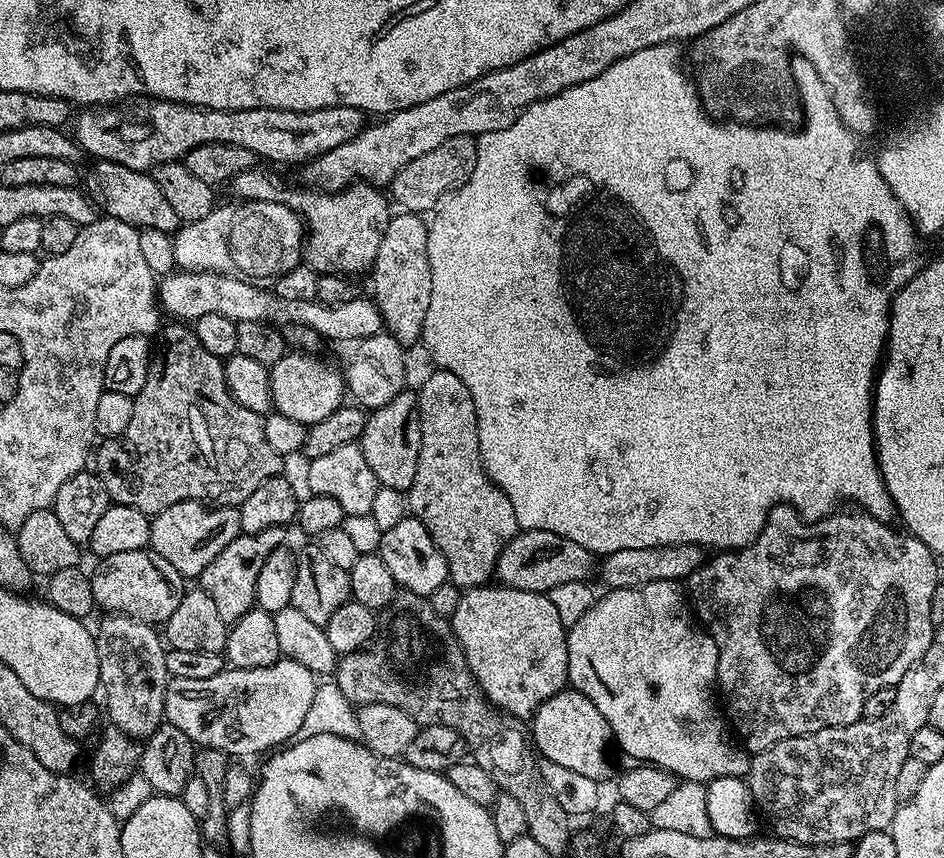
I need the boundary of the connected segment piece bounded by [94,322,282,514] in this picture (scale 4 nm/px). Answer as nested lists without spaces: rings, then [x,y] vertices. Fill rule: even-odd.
[[[172,322],[172,325],[167,328],[168,325],[159,333],[160,349],[158,347],[155,349],[150,361],[146,386],[142,386],[142,390],[134,398],[134,418],[130,418],[130,426],[126,426],[126,430],[121,436],[104,440],[95,449],[95,471],[98,473],[100,481],[106,486],[109,501],[117,504],[133,504],[138,510],[149,514],[166,510],[166,506],[174,506],[183,500],[211,502],[216,506],[238,506],[246,498],[250,498],[250,494],[254,494],[256,487],[266,478],[281,475],[282,468],[280,468],[280,464],[282,464],[282,458],[270,447],[270,442],[266,442],[261,413],[246,410],[246,406],[242,406],[232,397],[232,391],[228,389],[228,383],[224,377],[224,360],[210,354],[210,350],[206,350],[206,346],[202,346],[202,342],[198,342],[198,334],[187,323]]]

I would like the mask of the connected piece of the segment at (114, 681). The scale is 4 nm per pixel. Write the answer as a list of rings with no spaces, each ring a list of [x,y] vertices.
[[[108,614],[103,617],[105,620],[101,622],[100,629],[95,629],[94,635],[96,638],[96,649],[100,655],[100,688],[102,689],[102,696],[104,692],[104,704],[102,703],[103,711],[106,716],[109,716],[111,727],[117,728],[122,734],[131,736],[137,742],[143,742],[148,737],[153,736],[161,724],[165,723],[166,717],[164,715],[164,703],[166,702],[166,690],[168,689],[169,674],[166,670],[166,644],[162,639],[161,633],[155,627],[146,622],[142,622],[139,618],[134,616],[122,616],[119,614]]]

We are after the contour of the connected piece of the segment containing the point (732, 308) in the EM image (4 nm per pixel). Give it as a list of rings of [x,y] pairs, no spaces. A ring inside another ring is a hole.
[[[673,42],[673,43],[671,43],[671,44],[659,44],[659,45],[658,45],[658,46],[650,46],[650,47],[649,47],[649,48],[647,48],[647,49],[646,49],[646,50],[638,50],[638,54],[630,54],[630,58],[622,58],[622,59],[621,59],[621,60],[619,60],[619,61],[618,61],[618,62],[614,62],[614,66],[606,66],[606,70],[602,70],[602,74],[598,74],[598,76],[597,76],[597,77],[596,77],[596,78],[590,78],[590,80],[589,80],[589,81],[588,81],[588,82],[578,82],[578,84],[577,84],[577,85],[576,85],[576,86],[570,86],[570,88],[569,88],[569,89],[568,89],[568,90],[562,90],[562,92],[561,92],[561,93],[560,93],[560,94],[554,94],[554,95],[553,95],[553,96],[552,96],[552,97],[550,97],[550,99],[549,99],[549,100],[543,100],[543,101],[542,101],[542,102],[538,102],[538,103],[537,103],[537,104],[535,104],[535,105],[534,105],[534,106],[530,106],[530,107],[529,107],[529,108],[527,108],[527,110],[525,110],[525,111],[524,111],[524,112],[523,112],[523,113],[522,113],[522,114],[521,114],[521,115],[520,115],[520,116],[519,116],[519,118],[518,118],[518,119],[516,119],[516,120],[515,120],[515,122],[514,122],[514,123],[513,123],[513,124],[511,124],[511,125],[510,125],[510,126],[506,126],[506,130],[494,130],[494,131],[493,131],[493,132],[487,132],[487,133],[486,133],[486,134],[482,134],[482,135],[481,135],[481,136],[477,136],[477,137],[475,137],[475,141],[476,141],[476,161],[475,161],[475,162],[474,162],[474,174],[473,174],[473,175],[472,175],[472,177],[471,177],[471,178],[469,178],[469,179],[468,179],[468,181],[466,181],[466,183],[464,183],[464,185],[463,185],[463,186],[462,186],[462,187],[461,187],[461,188],[459,188],[459,190],[457,190],[457,192],[454,192],[454,193],[452,193],[452,195],[451,195],[451,196],[449,196],[449,197],[447,197],[447,199],[445,199],[445,200],[444,200],[444,201],[443,201],[443,203],[441,203],[441,204],[440,204],[440,205],[439,205],[439,207],[437,207],[437,208],[436,208],[436,209],[435,209],[435,212],[434,212],[434,215],[433,215],[433,216],[432,216],[432,217],[431,217],[431,219],[432,219],[432,218],[433,218],[433,220],[430,220],[430,223],[429,223],[429,224],[428,224],[428,257],[429,257],[429,258],[430,258],[430,278],[431,278],[431,279],[432,279],[432,285],[431,285],[431,286],[430,286],[430,310],[426,310],[426,322],[425,322],[425,323],[424,323],[424,334],[423,334],[423,337],[422,337],[422,344],[425,344],[425,346],[426,346],[426,347],[428,347],[428,352],[429,352],[429,354],[430,354],[430,355],[432,355],[432,360],[433,360],[433,362],[434,362],[434,363],[436,363],[436,364],[433,364],[433,365],[435,365],[435,367],[436,367],[436,368],[437,368],[437,369],[440,369],[440,370],[443,370],[443,371],[446,371],[446,372],[449,372],[449,373],[450,373],[450,374],[458,374],[458,378],[462,378],[462,382],[466,382],[466,390],[470,390],[470,398],[474,398],[474,410],[475,410],[475,411],[476,411],[476,429],[477,429],[477,430],[478,430],[478,446],[479,446],[479,447],[480,447],[480,461],[482,461],[482,462],[483,462],[483,463],[484,463],[484,470],[485,470],[485,472],[487,472],[487,473],[488,473],[488,479],[489,479],[489,480],[491,480],[491,481],[492,481],[492,483],[494,483],[494,484],[497,484],[497,485],[498,485],[498,486],[499,486],[499,488],[500,488],[500,489],[501,489],[501,490],[503,490],[503,491],[504,491],[504,493],[505,493],[505,494],[506,494],[506,498],[510,498],[510,506],[514,506],[514,518],[515,518],[515,519],[516,519],[516,522],[517,522],[517,525],[519,525],[519,527],[520,527],[520,528],[521,528],[521,529],[525,529],[525,528],[533,528],[533,529],[534,529],[534,530],[550,530],[550,531],[551,531],[551,532],[553,532],[553,533],[554,533],[554,534],[562,534],[562,538],[570,538],[570,542],[578,542],[578,546],[586,546],[586,550],[590,550],[590,551],[591,551],[591,552],[592,552],[592,553],[593,553],[593,554],[607,554],[607,553],[609,553],[609,552],[617,552],[617,551],[618,551],[618,550],[642,550],[642,549],[643,549],[643,548],[653,548],[653,547],[654,547],[654,546],[674,546],[674,545],[675,545],[675,544],[699,544],[699,545],[700,545],[700,547],[701,547],[701,548],[703,548],[703,549],[705,549],[705,550],[711,550],[711,548],[716,548],[716,549],[712,549],[712,550],[735,550],[735,549],[737,549],[737,548],[744,548],[744,547],[745,547],[745,546],[747,546],[747,544],[749,544],[749,543],[750,543],[750,542],[754,542],[754,538],[758,538],[758,534],[759,534],[759,533],[760,533],[760,532],[761,532],[761,530],[763,530],[763,528],[764,528],[764,525],[765,525],[765,524],[767,524],[767,523],[768,523],[768,515],[769,515],[769,514],[770,514],[770,510],[771,510],[771,509],[772,509],[772,508],[776,508],[776,507],[778,507],[778,505],[779,505],[779,504],[788,504],[788,505],[789,505],[789,506],[791,506],[791,508],[794,508],[794,509],[796,509],[796,512],[797,512],[797,513],[798,513],[798,515],[800,515],[800,516],[803,516],[803,517],[804,517],[804,519],[805,519],[805,520],[807,520],[807,521],[809,521],[809,522],[811,522],[811,521],[813,521],[813,520],[821,520],[821,518],[823,518],[823,516],[831,516],[831,515],[832,515],[832,513],[833,513],[833,512],[835,512],[835,511],[837,511],[837,508],[838,508],[838,505],[839,505],[839,504],[836,504],[836,503],[838,503],[838,502],[839,502],[839,500],[857,500],[857,502],[858,502],[858,503],[860,503],[860,504],[857,504],[857,505],[859,505],[859,507],[860,507],[860,508],[861,508],[861,509],[863,509],[863,511],[865,511],[865,512],[868,512],[868,513],[869,513],[869,514],[871,514],[871,515],[872,515],[872,516],[873,516],[873,517],[874,517],[874,518],[875,518],[875,519],[876,519],[876,520],[882,520],[882,521],[885,521],[885,522],[892,522],[892,521],[895,521],[895,520],[896,520],[896,519],[897,519],[897,516],[898,516],[898,513],[897,513],[897,511],[896,511],[896,503],[894,503],[894,501],[893,501],[893,500],[892,500],[892,499],[891,499],[891,498],[890,498],[890,494],[889,494],[889,493],[888,493],[888,487],[887,487],[887,486],[886,486],[886,482],[885,482],[885,481],[884,481],[884,476],[883,476],[883,474],[882,474],[882,473],[880,473],[880,463],[878,463],[878,462],[877,462],[877,461],[876,461],[876,437],[875,437],[875,435],[874,435],[874,429],[873,429],[873,426],[872,426],[872,405],[873,405],[873,403],[874,403],[874,381],[875,381],[875,379],[876,379],[876,377],[877,377],[877,375],[878,375],[878,365],[879,365],[879,364],[880,364],[880,363],[881,363],[881,360],[882,360],[882,353],[883,353],[883,352],[884,352],[884,351],[885,351],[885,348],[886,348],[886,345],[887,345],[887,342],[888,342],[888,314],[889,314],[889,311],[890,311],[890,308],[889,308],[889,305],[888,305],[888,304],[887,304],[887,303],[881,303],[881,302],[880,302],[880,301],[879,301],[879,300],[878,300],[878,297],[877,297],[877,296],[876,296],[876,294],[875,294],[875,289],[872,289],[872,284],[868,284],[868,280],[867,280],[867,279],[865,279],[865,274],[864,274],[864,270],[865,270],[865,268],[862,268],[862,267],[861,267],[861,265],[860,265],[860,253],[862,253],[862,251],[863,251],[863,250],[864,250],[864,241],[865,241],[865,239],[866,239],[866,237],[867,237],[867,236],[868,236],[868,235],[869,235],[869,232],[868,232],[868,230],[869,230],[869,231],[870,231],[870,230],[876,230],[876,229],[877,229],[877,227],[878,227],[878,222],[876,222],[876,220],[874,220],[874,216],[876,216],[876,214],[874,214],[874,212],[872,212],[872,208],[874,208],[874,206],[870,206],[870,204],[868,204],[868,202],[866,202],[866,206],[864,206],[864,200],[862,200],[862,196],[860,196],[860,192],[864,192],[864,184],[856,184],[856,176],[876,176],[876,175],[877,175],[877,174],[878,174],[878,173],[879,173],[879,172],[880,172],[880,171],[879,171],[879,170],[878,170],[878,166],[877,166],[877,165],[876,165],[876,161],[875,161],[875,159],[873,159],[873,157],[872,157],[872,156],[871,156],[871,155],[869,155],[869,156],[863,156],[863,154],[862,154],[862,153],[860,153],[860,148],[859,148],[859,146],[858,146],[858,145],[856,145],[856,140],[857,140],[857,137],[856,137],[856,136],[855,136],[855,135],[854,135],[854,133],[853,133],[853,132],[851,132],[851,130],[849,130],[849,128],[848,128],[848,127],[846,127],[846,126],[845,126],[845,124],[844,124],[844,123],[843,123],[843,122],[842,122],[842,118],[841,118],[841,117],[840,117],[840,115],[839,115],[839,114],[838,114],[838,110],[837,110],[837,109],[836,109],[836,107],[835,107],[835,106],[834,106],[834,102],[833,102],[833,101],[832,101],[832,92],[831,92],[831,90],[829,90],[829,88],[828,88],[828,87],[827,87],[827,86],[826,86],[826,82],[822,82],[822,78],[821,78],[821,77],[820,77],[820,75],[819,75],[819,74],[818,74],[818,70],[814,70],[814,66],[813,66],[813,65],[812,65],[812,64],[811,64],[811,62],[809,62],[809,60],[802,60],[802,59],[799,59],[799,58],[796,58],[796,59],[793,59],[793,60],[792,60],[792,61],[791,61],[791,65],[792,65],[792,82],[793,82],[793,85],[794,85],[794,88],[795,88],[795,91],[796,91],[796,92],[797,92],[797,93],[798,93],[798,100],[799,100],[799,103],[800,103],[800,104],[801,104],[801,105],[802,105],[802,112],[803,112],[803,115],[804,115],[804,112],[805,112],[805,114],[806,114],[806,115],[808,115],[808,117],[806,117],[806,118],[805,118],[805,120],[804,120],[804,128],[800,128],[800,129],[798,129],[798,130],[797,130],[797,132],[787,132],[787,130],[786,130],[786,129],[784,129],[784,128],[787,128],[787,127],[784,127],[784,126],[757,126],[757,125],[755,125],[755,124],[741,124],[741,123],[739,123],[739,122],[721,122],[721,121],[720,121],[720,120],[719,120],[719,119],[716,119],[716,118],[713,118],[713,117],[712,117],[712,116],[711,116],[711,115],[709,115],[709,113],[708,113],[708,112],[707,112],[707,111],[706,111],[706,109],[705,109],[705,107],[704,107],[704,105],[703,105],[703,103],[702,103],[702,101],[701,101],[701,98],[700,98],[700,94],[699,94],[699,91],[698,91],[698,88],[697,88],[697,85],[696,85],[696,84],[695,84],[695,83],[693,83],[693,81],[692,81],[692,84],[691,84],[691,82],[690,82],[690,81],[688,81],[688,76],[687,76],[687,74],[686,74],[686,73],[684,73],[684,68],[683,68],[683,66],[682,66],[682,65],[680,65],[680,48],[681,48],[681,45],[680,45],[680,44],[679,44],[679,43],[676,43],[676,42]]]

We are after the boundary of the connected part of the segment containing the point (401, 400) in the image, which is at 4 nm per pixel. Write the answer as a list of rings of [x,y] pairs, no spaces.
[[[405,390],[390,398],[386,406],[371,409],[358,441],[380,487],[390,487],[403,494],[407,493],[408,487],[414,482],[414,474],[418,474],[418,450],[422,446],[416,398],[415,391]]]

